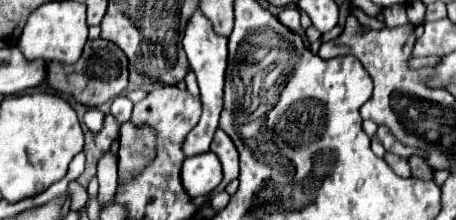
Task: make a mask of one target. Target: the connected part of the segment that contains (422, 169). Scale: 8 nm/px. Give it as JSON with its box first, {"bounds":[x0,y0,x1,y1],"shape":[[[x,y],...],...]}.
{"bounds":[409,158,433,180],"shape":[[[409,158],[409,164],[411,164],[411,174],[415,178],[425,178],[425,180],[433,180],[433,170],[429,168],[429,164],[425,164],[423,158]]]}

